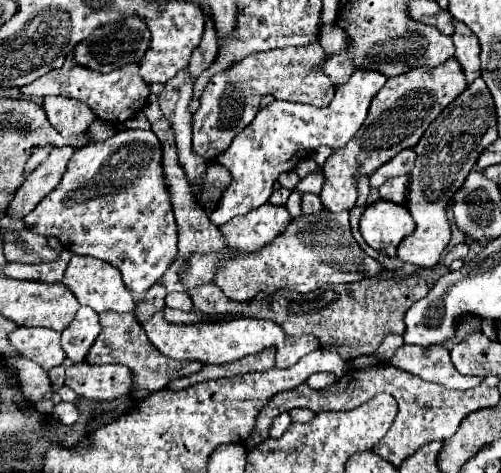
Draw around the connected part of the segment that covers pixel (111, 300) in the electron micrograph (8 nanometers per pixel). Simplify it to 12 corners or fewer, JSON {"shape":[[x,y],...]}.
{"shape":[[73,254],[63,284],[79,304],[133,312],[121,272]]}

